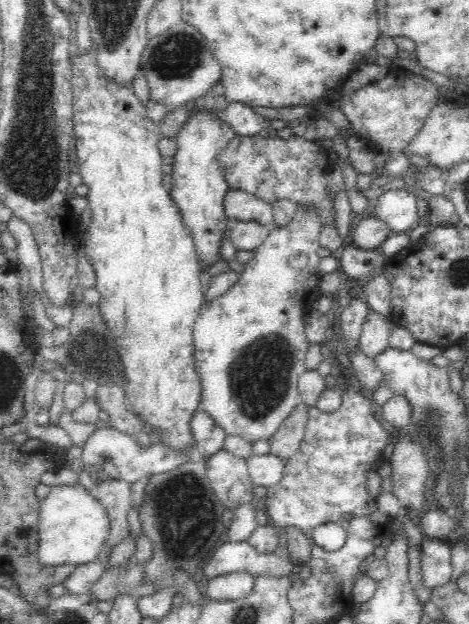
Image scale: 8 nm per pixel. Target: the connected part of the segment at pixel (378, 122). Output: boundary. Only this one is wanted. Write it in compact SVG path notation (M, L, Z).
M392 58L388 74L381 84L370 83L356 92L342 95L336 102L342 113L353 123L354 134L369 139L374 151L388 152L388 160L382 169L375 171L376 176L399 183L404 176L415 170L412 167L415 159L405 156L401 150L422 129L432 108L441 103L443 98L438 88L428 79L400 67L396 59L400 58Z

